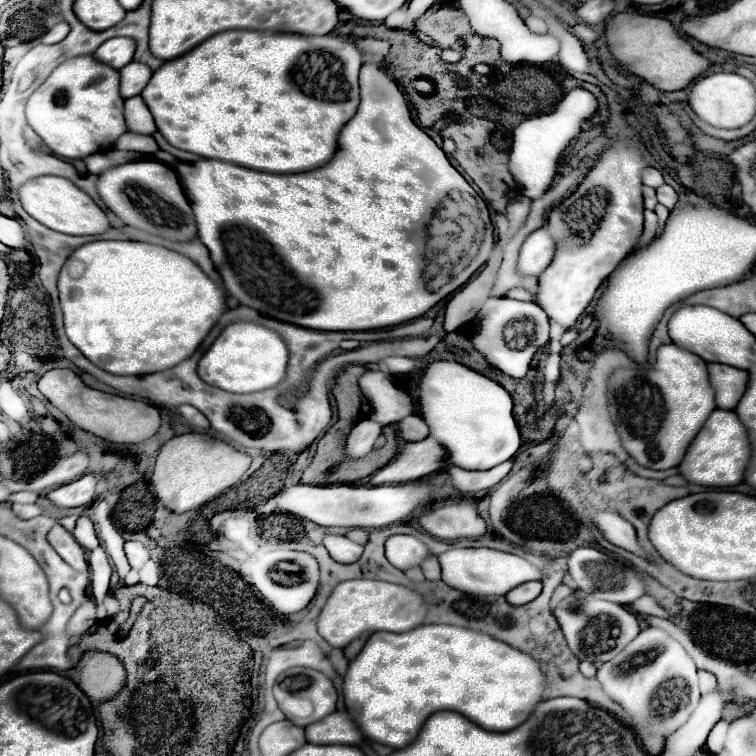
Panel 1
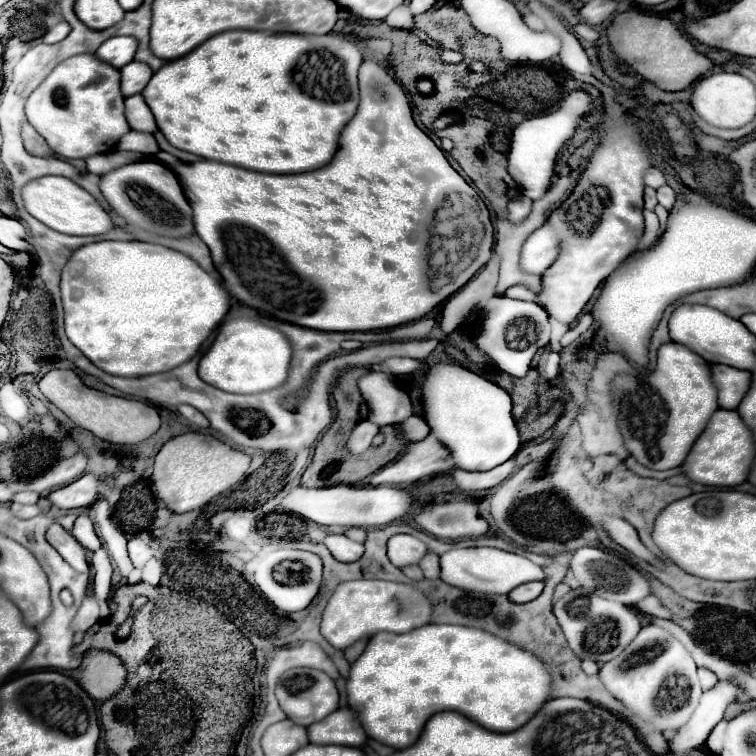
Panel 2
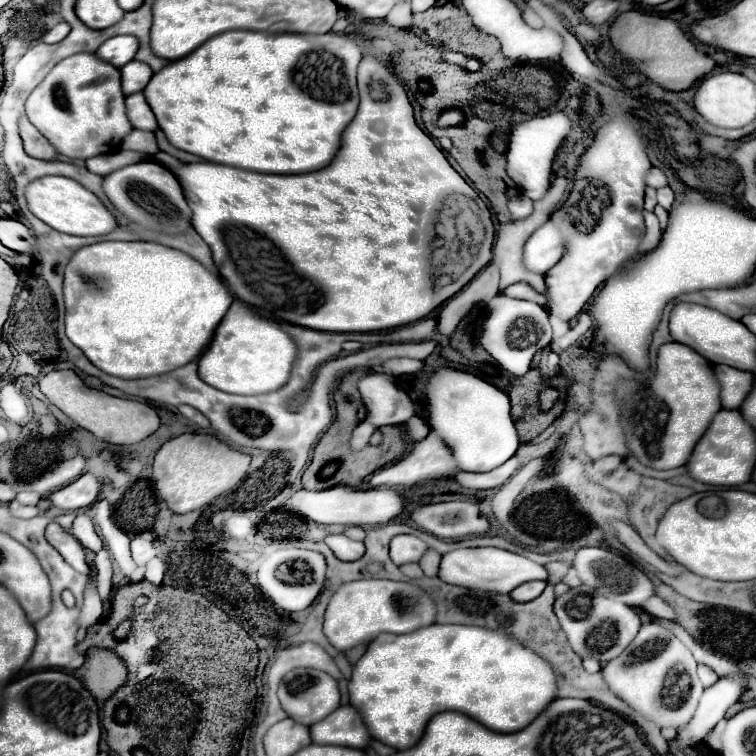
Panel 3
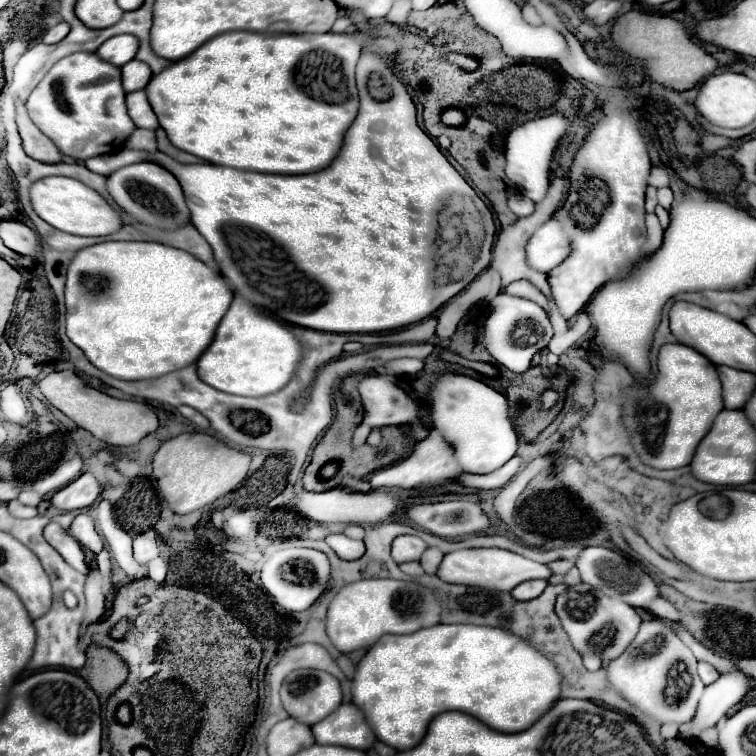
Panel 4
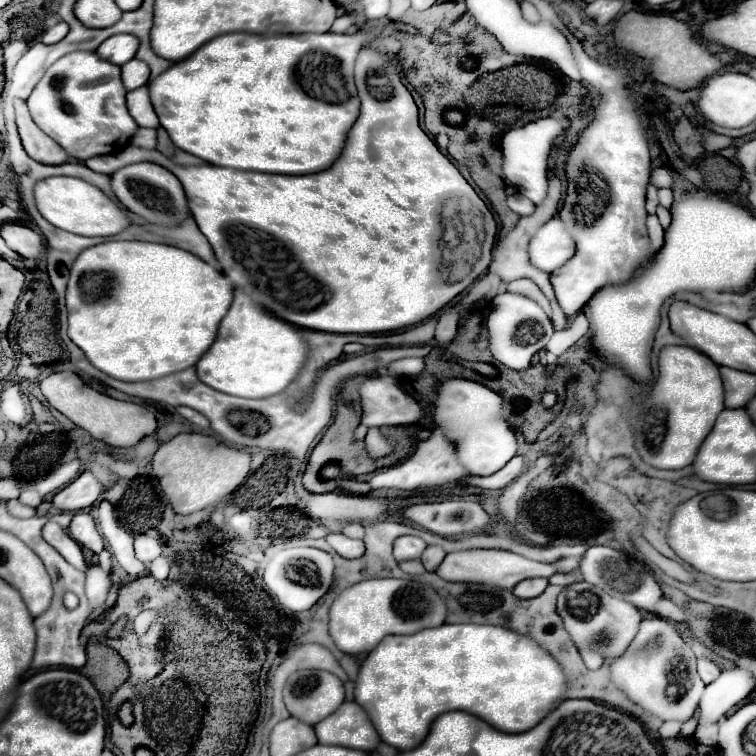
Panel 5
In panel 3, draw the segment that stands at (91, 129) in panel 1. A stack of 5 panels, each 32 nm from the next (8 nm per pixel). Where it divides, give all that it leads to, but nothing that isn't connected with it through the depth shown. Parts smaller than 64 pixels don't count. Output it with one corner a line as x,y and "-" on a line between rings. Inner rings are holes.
74,54
58,62
52,72
38,84
38,88
26,100
26,116
38,128
38,132
56,148
58,154
66,158
92,158
108,148
116,148
120,140
132,132
126,118
124,94
120,92
120,70
112,64
100,60
96,54

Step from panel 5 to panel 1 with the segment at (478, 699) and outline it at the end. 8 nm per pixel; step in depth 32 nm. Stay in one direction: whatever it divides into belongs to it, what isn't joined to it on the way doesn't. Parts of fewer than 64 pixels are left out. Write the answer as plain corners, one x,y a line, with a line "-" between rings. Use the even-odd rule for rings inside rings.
418,626
402,634
372,634
360,654
348,664
342,692
348,714
358,724
362,734
368,736
368,740
392,748
404,748
416,738
420,724
424,724
424,720
438,710
460,712
480,728
492,732
506,732
516,728
542,700
540,696
544,692
544,674
532,656
520,650
512,650
508,644
484,632
460,626

